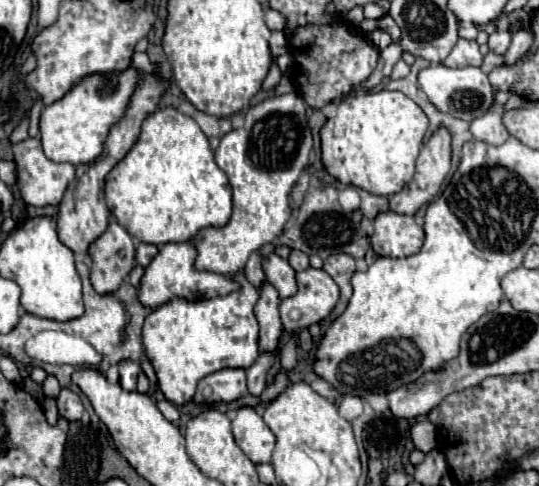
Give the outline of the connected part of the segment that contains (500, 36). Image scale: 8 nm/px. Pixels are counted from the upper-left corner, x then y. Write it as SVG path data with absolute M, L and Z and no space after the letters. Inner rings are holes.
M495 29L491 35L489 35L489 49L493 51L493 53L505 53L507 49L509 49L509 45L511 45L511 33L509 31L499 31L499 29Z

